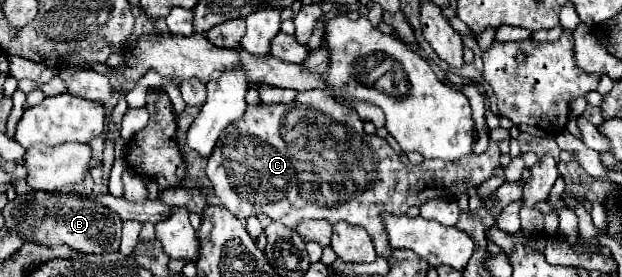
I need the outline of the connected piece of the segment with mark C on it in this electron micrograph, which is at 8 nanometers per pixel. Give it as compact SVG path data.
M309 89L297 93L295 101L285 105L249 105L245 115L221 133L217 147L207 161L207 177L219 201L237 219L249 219L265 213L273 221L281 221L287 227L295 227L301 219L327 219L331 223L347 221L351 225L363 225L369 229L377 253L389 259L393 249L387 229L383 227L383 213L405 215L411 205L421 207L429 199L467 195L471 187L487 181L499 165L501 151L493 139L489 139L485 153L471 153L471 157L463 157L463 161L423 161L421 165L403 163L385 139L363 131L363 121L355 111L339 105L339 101L323 89Z

